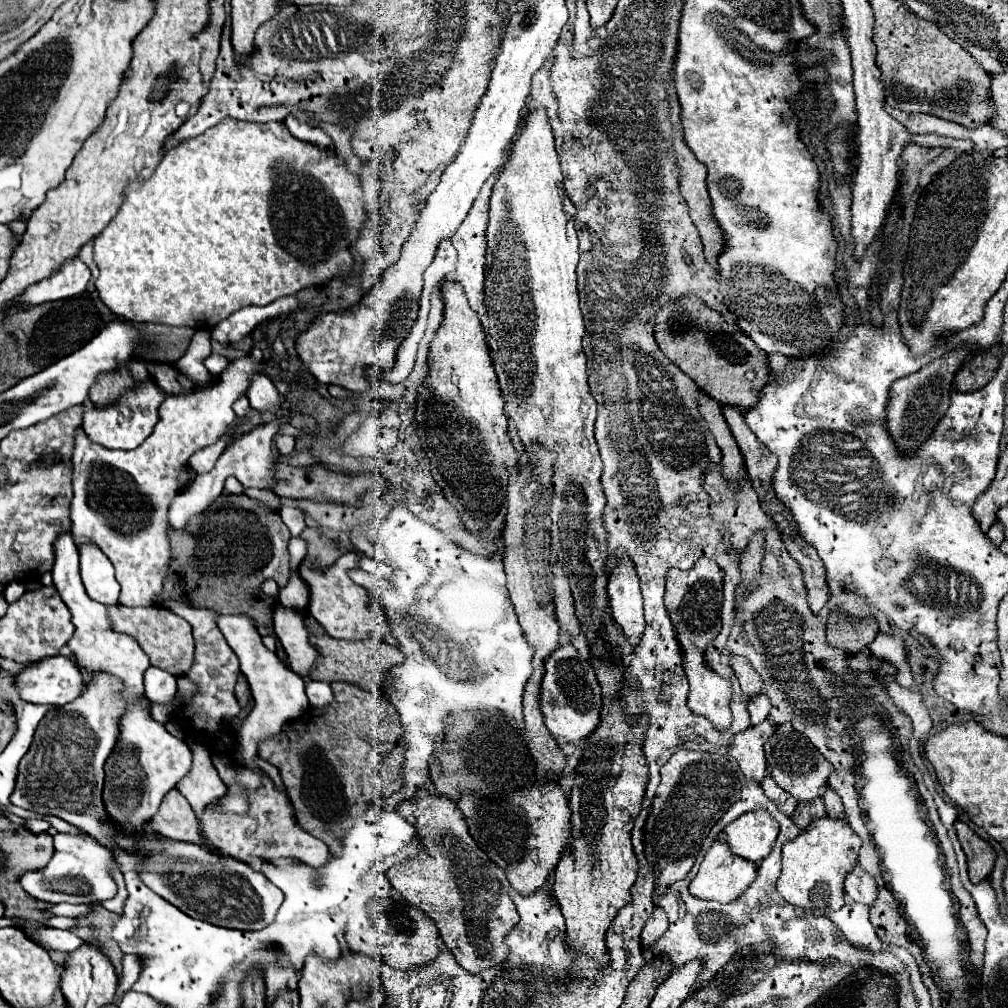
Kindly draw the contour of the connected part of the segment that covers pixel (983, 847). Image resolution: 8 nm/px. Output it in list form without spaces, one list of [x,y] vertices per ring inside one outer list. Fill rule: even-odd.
[[[956,822],[956,834],[960,838],[960,844],[968,856],[968,872],[970,872],[970,880],[974,884],[978,884],[980,880],[988,878],[994,862],[996,862],[996,852],[994,848],[982,840],[966,822]]]

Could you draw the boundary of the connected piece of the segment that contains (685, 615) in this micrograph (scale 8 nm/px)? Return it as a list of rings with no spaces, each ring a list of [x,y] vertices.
[[[700,558],[690,570],[670,568],[666,574],[666,594],[664,594],[666,610],[670,614],[670,620],[678,634],[678,642],[684,652],[684,670],[690,684],[688,708],[694,714],[708,718],[716,730],[728,730],[728,726],[732,724],[732,712],[730,712],[732,682],[720,678],[704,662],[704,650],[714,642],[714,636],[722,628],[720,622],[722,578],[724,572],[714,560]]]

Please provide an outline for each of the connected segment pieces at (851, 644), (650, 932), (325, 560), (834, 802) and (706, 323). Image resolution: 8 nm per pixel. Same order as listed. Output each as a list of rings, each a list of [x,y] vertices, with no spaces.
[[[836,608],[828,616],[828,630],[826,630],[828,642],[836,648],[842,648],[848,654],[860,652],[874,640],[876,634],[878,634],[876,618],[852,618],[840,608]]]
[[[656,906],[656,910],[652,912],[650,920],[646,922],[646,926],[642,930],[642,944],[644,946],[654,944],[666,932],[666,928],[668,928],[668,918],[666,918],[664,910],[660,906]]]
[[[306,528],[300,536],[302,536],[302,540],[306,540],[306,544],[308,544],[308,554],[306,554],[306,558],[308,558],[312,564],[316,564],[316,568],[320,568],[320,570],[330,568],[330,566],[336,562],[336,558],[340,556],[340,554],[338,554],[340,550],[334,550],[334,548],[332,548],[332,540],[328,540],[328,538],[322,534],[320,528]]]
[[[826,786],[822,798],[824,798],[824,804],[826,804],[826,812],[828,812],[830,816],[834,816],[834,818],[844,818],[842,800],[840,800],[840,796],[838,796],[830,786]]]
[[[696,296],[668,302],[656,314],[656,342],[684,374],[688,374],[698,388],[722,406],[736,406],[750,410],[758,404],[762,388],[768,384],[768,354],[762,352],[740,328],[730,326],[722,314],[710,310]]]

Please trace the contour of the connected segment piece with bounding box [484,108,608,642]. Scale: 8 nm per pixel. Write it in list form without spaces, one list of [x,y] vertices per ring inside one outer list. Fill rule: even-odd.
[[[544,108],[522,116],[518,134],[508,146],[506,168],[500,172],[490,196],[490,220],[488,220],[488,252],[486,252],[486,284],[484,304],[488,316],[486,342],[490,346],[492,362],[498,374],[502,396],[506,402],[506,416],[510,426],[516,428],[518,440],[530,450],[530,444],[542,444],[558,454],[554,464],[554,498],[550,508],[550,534],[554,556],[564,564],[570,574],[570,588],[576,600],[576,614],[580,624],[586,624],[584,632],[588,642],[594,640],[602,616],[608,610],[604,572],[606,530],[602,526],[604,492],[600,486],[602,460],[594,440],[596,400],[588,388],[586,354],[582,350],[580,326],[584,322],[578,306],[576,290],[576,264],[578,264],[578,238],[574,230],[574,214],[570,198],[562,186],[560,160],[554,148],[554,134]]]

